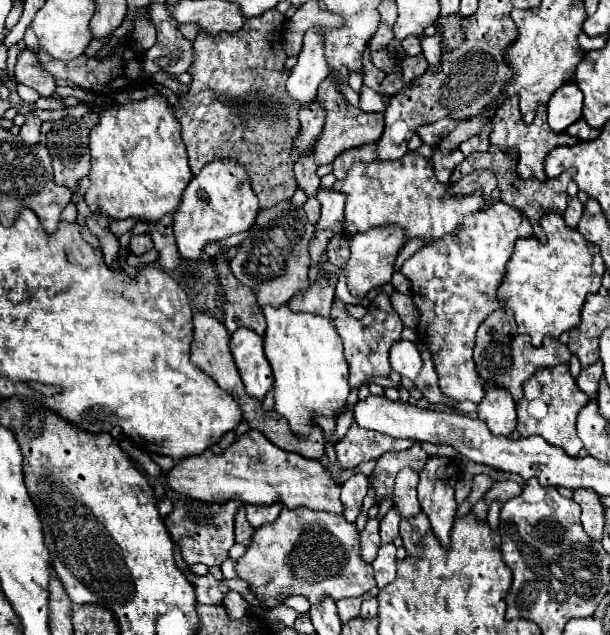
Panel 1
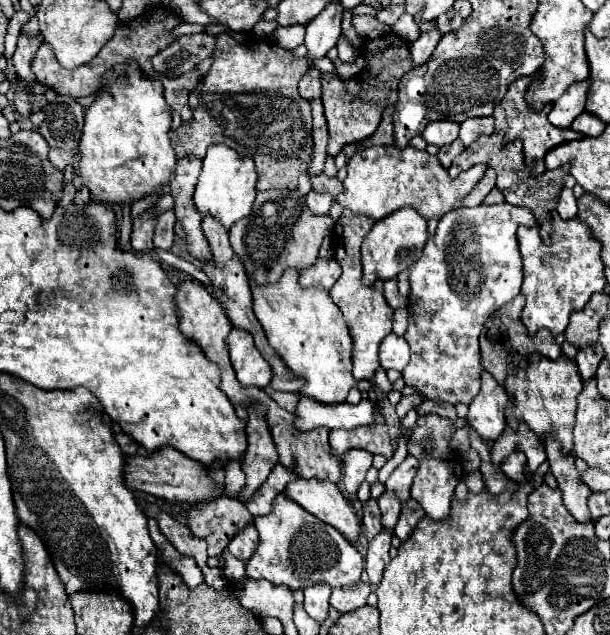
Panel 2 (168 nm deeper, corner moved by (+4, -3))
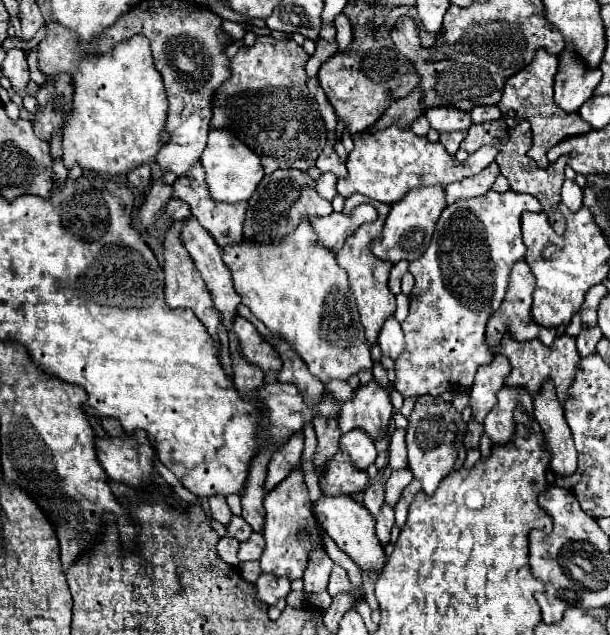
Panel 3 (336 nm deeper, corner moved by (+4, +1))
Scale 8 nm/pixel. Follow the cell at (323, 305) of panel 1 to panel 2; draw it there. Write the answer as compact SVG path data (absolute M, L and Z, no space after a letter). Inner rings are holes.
M318 258L312 266L304 268L300 272L300 284L302 286L324 286L326 290L330 290L334 286L334 282L340 278L340 264L336 262L336 258Z

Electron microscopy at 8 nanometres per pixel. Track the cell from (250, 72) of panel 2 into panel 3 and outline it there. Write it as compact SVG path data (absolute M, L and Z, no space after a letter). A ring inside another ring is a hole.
M258 36L254 46L242 46L230 60L232 76L212 96L212 122L210 130L228 130L242 144L246 144L262 160L266 174L278 168L296 168L306 172L314 166L316 158L326 146L326 128L318 112L318 104L306 88L304 64L310 56L294 40L276 40L274 36Z

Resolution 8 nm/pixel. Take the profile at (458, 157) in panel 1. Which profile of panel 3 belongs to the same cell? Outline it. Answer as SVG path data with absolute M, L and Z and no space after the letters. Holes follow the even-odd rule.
M452 132L452 134L440 134L440 144L446 148L446 152L448 154L456 154L456 150L458 150L458 146L460 146L460 142L464 140L464 136L466 136L466 132Z

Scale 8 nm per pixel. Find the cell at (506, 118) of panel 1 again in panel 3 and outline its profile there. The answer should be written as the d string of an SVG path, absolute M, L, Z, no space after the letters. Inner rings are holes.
M538 50L532 64L528 64L528 68L520 70L516 76L508 78L506 80L506 86L504 86L504 94L502 94L502 100L498 104L502 116L508 116L510 110L516 112L514 118L506 118L508 120L508 126L514 126L518 120L528 120L530 126L532 126L532 148L528 150L528 156L540 166L540 168L546 168L548 166L548 158L546 158L546 152L562 142L564 138L570 138L570 136L578 136L578 134L584 134L588 130L592 130L590 124L586 124L578 112L572 112L572 114L566 114L562 112L554 100L552 100L552 84L554 84L554 76L558 72L558 56L552 56L548 54L546 50Z

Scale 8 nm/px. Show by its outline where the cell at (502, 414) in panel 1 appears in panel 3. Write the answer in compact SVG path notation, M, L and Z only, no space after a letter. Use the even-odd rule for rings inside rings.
M496 354L490 364L478 368L474 386L470 390L470 406L474 420L482 422L484 416L494 408L496 392L504 386L508 374L510 374L510 364L500 354Z

